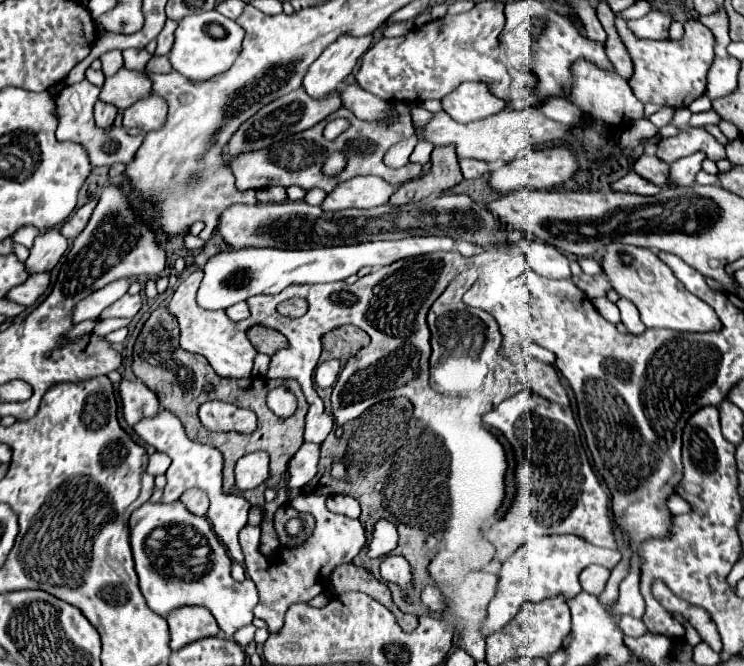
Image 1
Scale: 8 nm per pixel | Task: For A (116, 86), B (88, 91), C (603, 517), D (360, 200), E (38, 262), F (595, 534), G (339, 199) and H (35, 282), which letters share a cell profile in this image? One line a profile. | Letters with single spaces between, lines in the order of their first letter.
A
B
C F
D G
E
H

